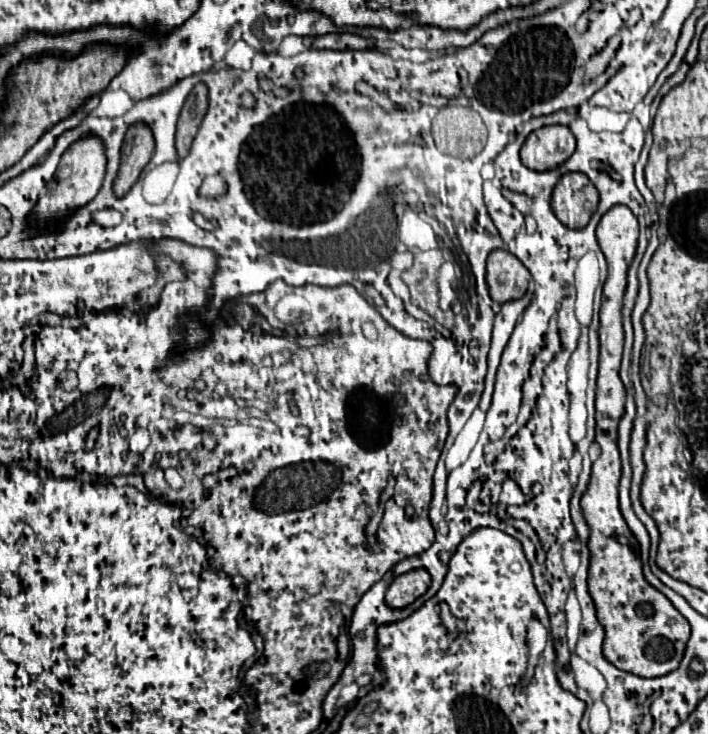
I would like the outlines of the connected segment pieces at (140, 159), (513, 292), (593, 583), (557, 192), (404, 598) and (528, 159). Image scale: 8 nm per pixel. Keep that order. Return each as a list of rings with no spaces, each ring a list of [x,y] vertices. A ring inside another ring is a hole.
[[[135,123],[127,129],[123,147],[121,147],[121,169],[115,179],[115,193],[121,197],[129,191],[129,187],[139,179],[141,171],[149,163],[153,155],[155,139],[153,131],[145,123]]]
[[[507,249],[491,251],[487,257],[487,285],[489,295],[497,303],[521,299],[527,291],[531,273]]]
[[[613,205],[597,225],[597,241],[607,259],[609,275],[603,285],[603,303],[599,311],[599,375],[595,395],[595,441],[601,447],[601,455],[593,461],[589,485],[581,497],[581,509],[585,501],[585,521],[591,529],[589,551],[589,593],[597,607],[597,619],[605,627],[603,655],[617,669],[629,671],[639,677],[661,677],[675,671],[685,653],[685,645],[691,635],[689,621],[671,605],[671,601],[647,583],[641,571],[639,543],[629,531],[619,511],[619,477],[621,459],[617,449],[617,425],[625,411],[625,387],[619,379],[621,351],[623,351],[623,325],[621,303],[627,287],[627,267],[637,247],[637,217],[625,205]]]
[[[565,173],[559,177],[553,195],[551,195],[551,207],[557,219],[563,225],[569,225],[571,229],[585,227],[589,223],[589,217],[597,209],[599,193],[595,185],[589,181],[585,173]],[[585,201],[589,201],[591,209],[585,209]]]
[[[413,569],[403,575],[397,575],[385,593],[385,601],[393,607],[405,607],[421,597],[431,585],[431,575],[427,569]]]
[[[549,125],[531,131],[521,147],[521,161],[529,169],[555,169],[575,149],[575,137],[565,125]]]

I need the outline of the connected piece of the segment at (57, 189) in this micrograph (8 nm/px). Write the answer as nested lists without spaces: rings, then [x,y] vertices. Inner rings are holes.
[[[87,135],[71,143],[69,149],[63,153],[53,179],[47,183],[47,189],[41,193],[37,201],[37,209],[33,209],[33,221],[41,225],[45,219],[59,219],[65,213],[69,213],[69,209],[87,205],[101,189],[105,169],[107,169],[105,143],[97,135]]]

